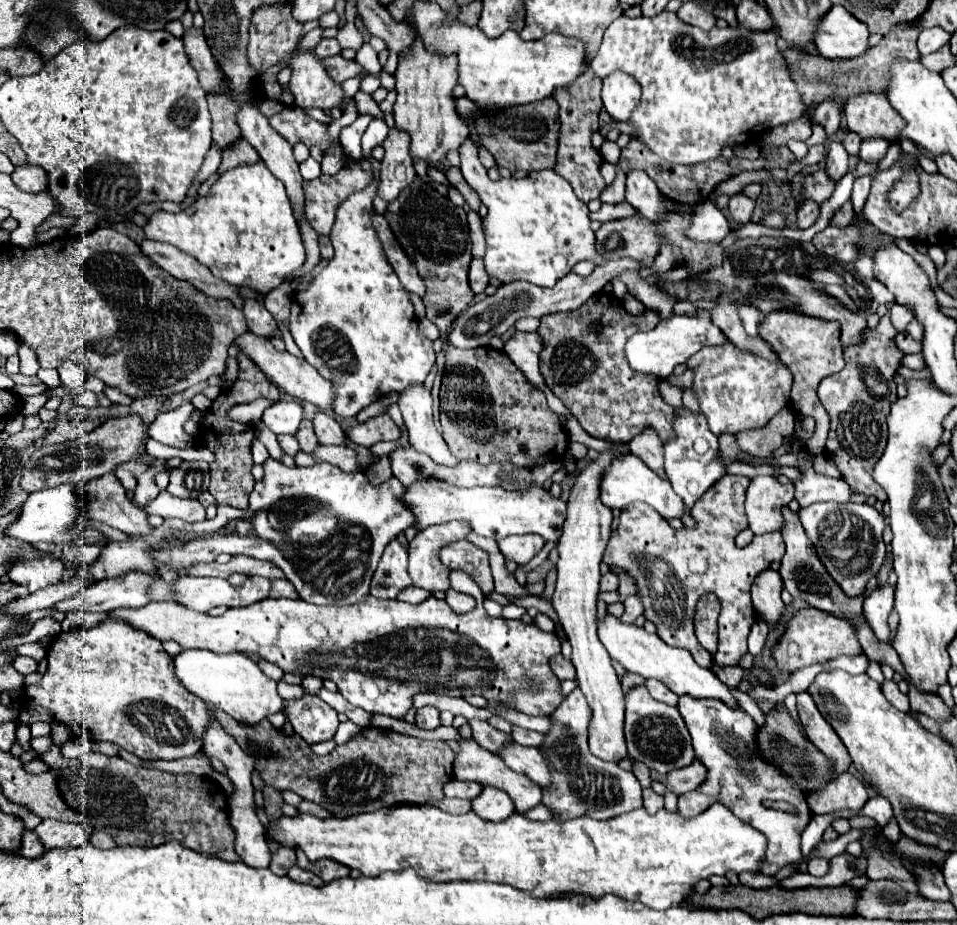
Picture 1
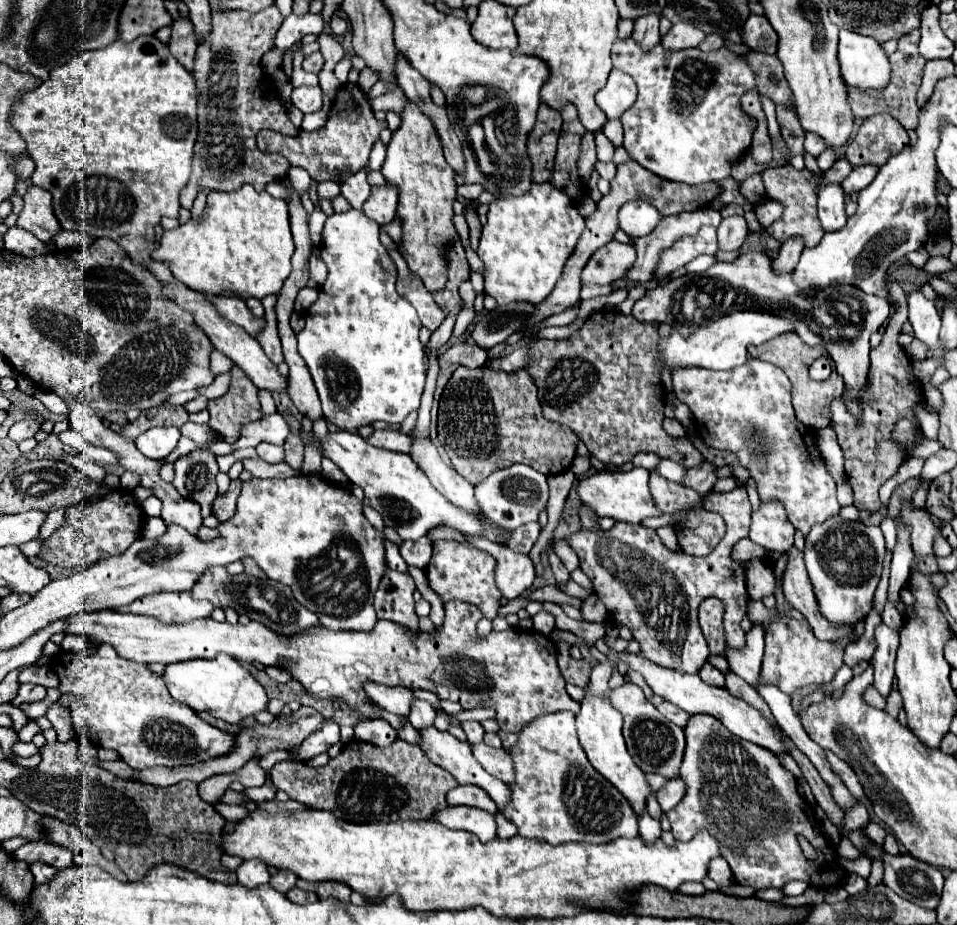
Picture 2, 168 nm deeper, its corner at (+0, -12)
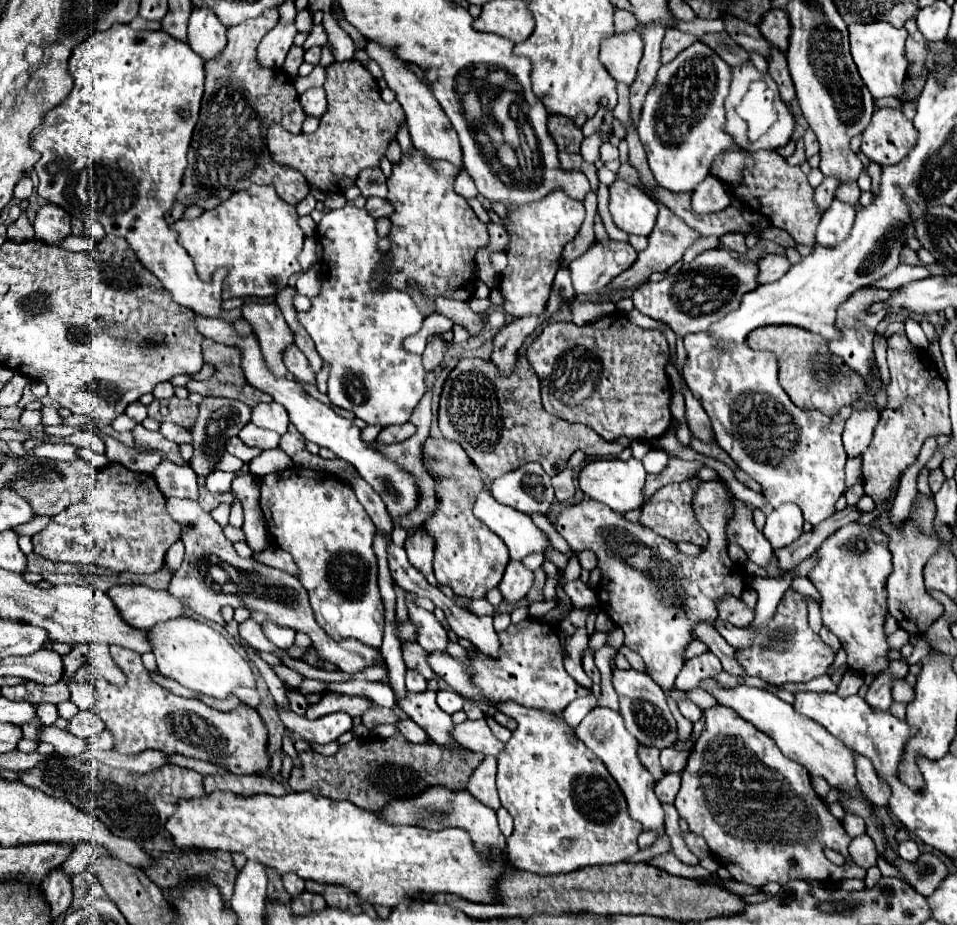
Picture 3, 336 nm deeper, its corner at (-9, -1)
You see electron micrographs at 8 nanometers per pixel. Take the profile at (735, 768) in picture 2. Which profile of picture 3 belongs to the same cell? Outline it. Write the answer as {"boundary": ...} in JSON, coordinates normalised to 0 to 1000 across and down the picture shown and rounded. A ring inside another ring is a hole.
{"boundary":[[[748,762],[748,764],[738,766],[736,771],[738,771],[738,786],[736,786],[734,795],[729,797],[729,801],[727,801],[727,805],[725,805],[725,812],[723,812],[719,825],[717,825],[717,831],[713,834],[713,853],[708,855],[704,870],[706,870],[708,879],[711,879],[711,883],[721,892],[721,898],[738,907],[744,926],[746,926],[750,933],[754,933],[754,935],[761,939],[761,944],[763,944],[769,952],[782,955],[782,957],[786,957],[786,959],[796,959],[796,957],[800,957],[803,952],[811,952],[811,955],[817,957],[817,955],[823,955],[823,952],[828,952],[828,950],[851,950],[851,952],[863,952],[863,955],[867,955],[867,952],[880,952],[880,950],[903,950],[903,948],[905,948],[905,939],[901,939],[901,937],[888,933],[888,929],[886,929],[886,926],[888,926],[888,924],[886,924],[888,905],[884,903],[880,890],[867,879],[867,875],[865,875],[865,872],[859,868],[859,864],[851,857],[844,834],[842,834],[838,827],[834,827],[834,825],[830,825],[828,821],[823,821],[821,816],[817,816],[817,812],[811,808],[811,803],[809,803],[800,792],[792,790],[784,779],[773,777],[773,773],[771,773],[767,766],[757,764],[757,762]],[[861,916],[867,916],[867,918],[876,920],[878,924],[882,924],[882,929],[884,929],[884,931],[882,931],[882,937],[876,937],[876,935],[871,935],[869,931],[865,931],[863,924],[861,924]]]}

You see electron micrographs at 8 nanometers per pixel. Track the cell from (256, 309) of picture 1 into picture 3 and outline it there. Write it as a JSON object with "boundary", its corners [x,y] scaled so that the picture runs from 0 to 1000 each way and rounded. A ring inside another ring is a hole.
{"boundary":[[[305,373],[305,375],[299,375],[297,379],[297,392],[301,397],[301,401],[316,414],[322,414],[322,416],[330,416],[330,405],[328,401],[324,399],[324,392],[322,388],[318,386],[318,382]]]}

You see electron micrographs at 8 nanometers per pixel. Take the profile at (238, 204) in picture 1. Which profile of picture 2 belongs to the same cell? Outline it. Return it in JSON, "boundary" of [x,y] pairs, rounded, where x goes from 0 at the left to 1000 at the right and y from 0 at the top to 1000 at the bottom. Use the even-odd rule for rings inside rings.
{"boundary":[[[262,199],[258,201],[252,201],[250,205],[246,208],[218,208],[216,212],[216,225],[210,234],[210,240],[208,238],[197,238],[195,242],[189,242],[187,246],[183,249],[175,249],[166,262],[166,268],[160,270],[160,279],[166,281],[166,283],[175,283],[177,285],[177,292],[181,294],[183,301],[187,301],[193,309],[206,314],[206,316],[214,316],[214,318],[248,318],[250,322],[258,324],[258,322],[277,322],[279,318],[289,318],[294,311],[296,311],[296,305],[298,301],[304,296],[304,277],[306,277],[306,270],[308,270],[308,264],[306,264],[306,257],[304,257],[304,249],[302,249],[302,231],[300,231],[300,218],[298,216],[292,216],[292,214],[285,214],[281,208],[269,208]]]}

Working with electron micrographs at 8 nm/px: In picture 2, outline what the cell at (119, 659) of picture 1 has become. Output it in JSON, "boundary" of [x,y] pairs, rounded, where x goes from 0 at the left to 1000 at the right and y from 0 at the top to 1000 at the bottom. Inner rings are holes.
{"boundary":[[[106,696],[101,705],[95,709],[89,709],[85,705],[62,705],[60,709],[53,711],[51,718],[55,726],[62,731],[60,746],[64,748],[64,752],[74,750],[78,755],[78,761],[74,763],[74,778],[80,796],[89,802],[95,802],[101,809],[114,809],[124,813],[126,822],[131,822],[141,832],[152,832],[160,828],[183,830],[204,826],[231,817],[243,809],[241,794],[231,791],[225,785],[216,783],[197,763],[181,759],[181,755],[175,748],[170,731],[158,726],[149,716],[126,711],[114,696]]]}

